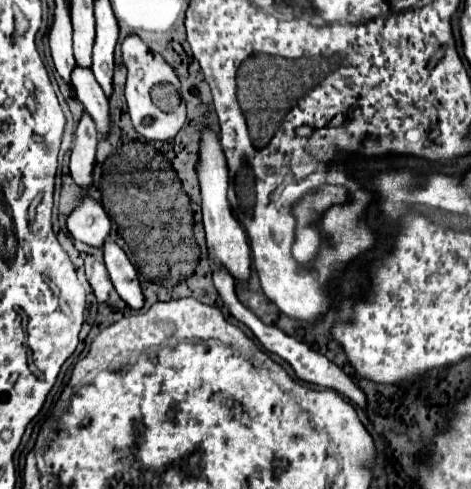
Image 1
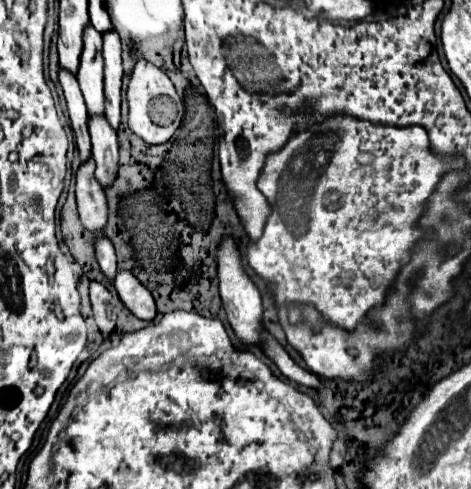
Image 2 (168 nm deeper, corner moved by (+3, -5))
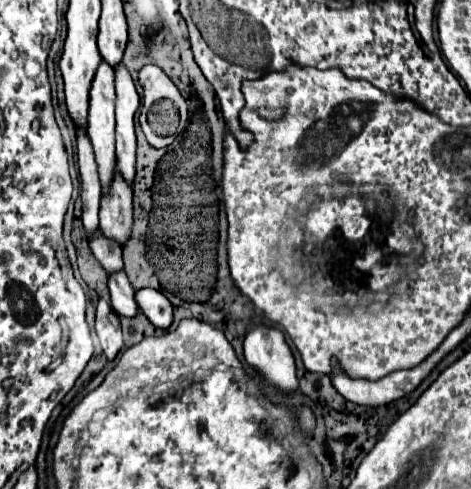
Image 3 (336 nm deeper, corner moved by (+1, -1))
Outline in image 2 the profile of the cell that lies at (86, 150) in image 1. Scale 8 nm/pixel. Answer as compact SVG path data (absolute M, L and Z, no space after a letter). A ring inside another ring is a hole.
M90 156L88 162L82 162L78 172L76 172L76 202L78 202L78 212L80 212L80 220L82 224L100 234L102 226L106 224L106 214L108 214L108 206L106 206L106 196L102 186L98 184L96 176L94 176L94 158Z

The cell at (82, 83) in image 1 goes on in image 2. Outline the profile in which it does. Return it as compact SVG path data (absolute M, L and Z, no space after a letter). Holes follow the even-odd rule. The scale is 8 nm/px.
M88 116L88 132L92 138L92 156L96 160L96 180L102 188L110 186L118 170L118 140L106 116Z

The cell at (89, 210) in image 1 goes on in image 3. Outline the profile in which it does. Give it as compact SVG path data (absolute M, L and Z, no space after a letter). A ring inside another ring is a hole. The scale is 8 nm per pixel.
M116 272L114 276L110 276L108 288L110 288L110 298L112 298L112 308L116 310L116 314L124 318L134 318L140 312L134 300L136 290L132 288L124 272Z

